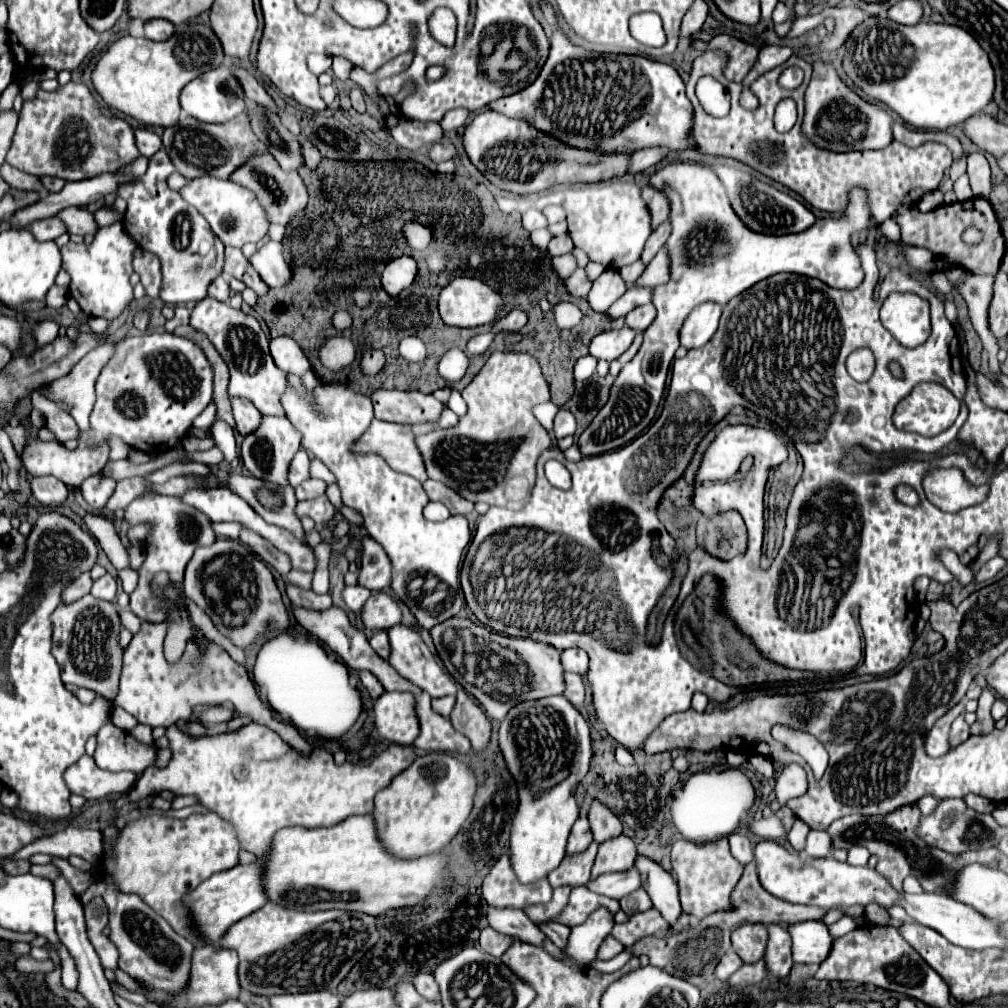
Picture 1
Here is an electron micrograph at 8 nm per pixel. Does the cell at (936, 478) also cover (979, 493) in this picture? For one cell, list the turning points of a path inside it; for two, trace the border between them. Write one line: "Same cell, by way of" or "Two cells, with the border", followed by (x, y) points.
Same cell, by way of (957, 488)

